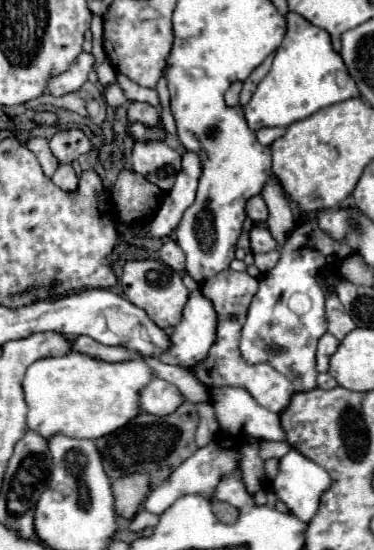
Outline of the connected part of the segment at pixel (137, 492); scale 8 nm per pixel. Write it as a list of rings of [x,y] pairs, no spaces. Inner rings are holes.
[[[135,471],[131,475],[123,475],[123,479],[113,481],[113,495],[115,495],[115,509],[119,515],[131,519],[143,499],[151,489],[151,479],[147,479],[147,471]]]

